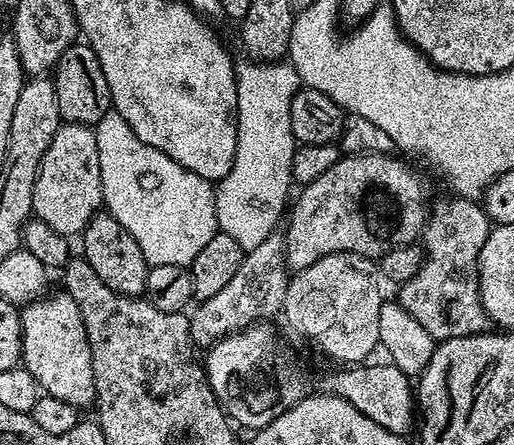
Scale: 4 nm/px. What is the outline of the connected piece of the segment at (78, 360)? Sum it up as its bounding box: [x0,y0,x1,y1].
[21,291,94,411]

